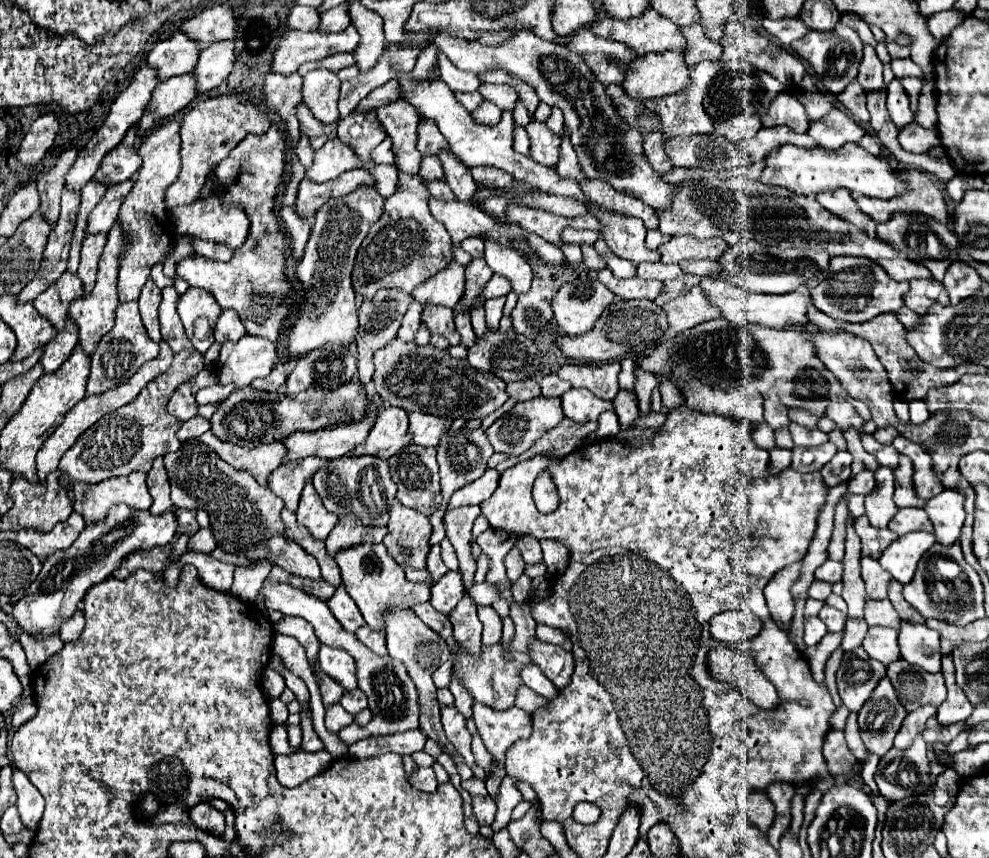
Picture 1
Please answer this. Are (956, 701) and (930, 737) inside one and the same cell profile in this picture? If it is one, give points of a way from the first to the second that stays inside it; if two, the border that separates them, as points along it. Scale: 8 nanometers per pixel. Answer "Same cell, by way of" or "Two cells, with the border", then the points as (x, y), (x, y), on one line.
Two cells, with the border (936, 716), (938, 723), (941, 723), (942, 725), (953, 725), (959, 722), (965, 722)

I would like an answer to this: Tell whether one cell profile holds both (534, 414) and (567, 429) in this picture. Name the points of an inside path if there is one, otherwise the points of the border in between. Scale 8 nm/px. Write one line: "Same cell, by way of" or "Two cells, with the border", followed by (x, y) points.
Two cells, with the border (509, 456), (519, 456), (526, 452), (547, 431), (557, 427), (558, 423), (566, 416)

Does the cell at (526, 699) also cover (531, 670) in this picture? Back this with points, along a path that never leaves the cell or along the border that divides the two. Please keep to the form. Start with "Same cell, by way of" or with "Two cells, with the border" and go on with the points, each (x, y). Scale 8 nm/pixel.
Two cells, with the border (523, 684), (530, 687), (530, 689), (533, 689), (536, 693), (538, 693), (538, 695), (541, 695), (543, 698), (546, 698), (549, 702)

